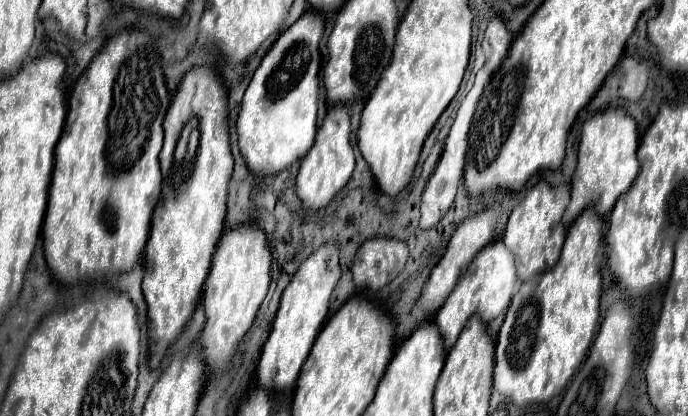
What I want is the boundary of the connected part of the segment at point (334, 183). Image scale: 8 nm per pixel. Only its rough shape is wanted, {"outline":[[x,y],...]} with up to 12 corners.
{"outline":[[329,110],[295,184],[305,208],[325,208],[355,168],[351,116]]}

